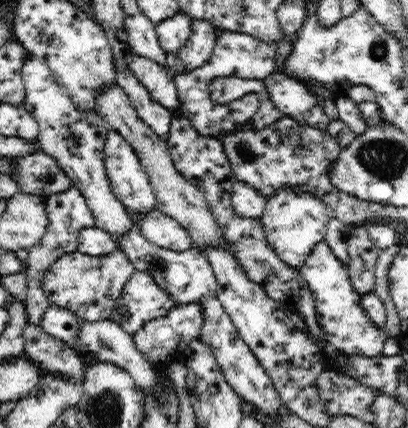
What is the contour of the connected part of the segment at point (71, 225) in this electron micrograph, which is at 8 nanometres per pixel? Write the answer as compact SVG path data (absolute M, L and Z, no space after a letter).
M72 185L64 192L50 195L46 199L45 205L50 224L48 224L42 240L29 250L24 266L27 289L26 302L24 304L24 308L26 309L26 324L39 327L41 326L45 310L51 305L43 289L44 273L50 268L51 264L56 262L57 258L60 258L63 254L77 251L80 230L95 227L94 215L88 209L85 198L76 188L76 185Z

